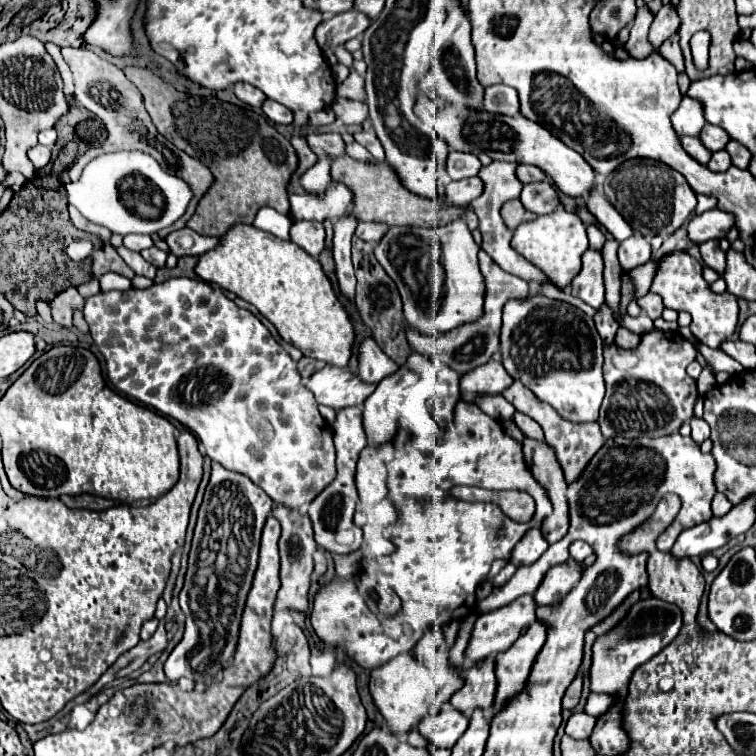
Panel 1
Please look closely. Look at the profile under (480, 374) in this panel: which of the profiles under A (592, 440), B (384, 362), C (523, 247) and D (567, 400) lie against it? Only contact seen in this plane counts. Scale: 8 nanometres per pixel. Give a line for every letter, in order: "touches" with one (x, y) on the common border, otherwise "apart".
A: touches (507, 387)
B: apart
C: apart
D: touches (506, 371)

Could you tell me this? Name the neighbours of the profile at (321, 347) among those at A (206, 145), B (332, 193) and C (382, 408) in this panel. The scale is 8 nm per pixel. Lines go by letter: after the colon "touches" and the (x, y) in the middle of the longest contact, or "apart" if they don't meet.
A: touches (234, 224)
B: touches (309, 220)
C: apart

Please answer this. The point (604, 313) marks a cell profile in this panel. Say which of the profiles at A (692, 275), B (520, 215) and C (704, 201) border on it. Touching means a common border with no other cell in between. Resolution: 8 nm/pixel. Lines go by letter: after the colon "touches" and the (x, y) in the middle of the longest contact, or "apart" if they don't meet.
A: apart
B: apart
C: apart

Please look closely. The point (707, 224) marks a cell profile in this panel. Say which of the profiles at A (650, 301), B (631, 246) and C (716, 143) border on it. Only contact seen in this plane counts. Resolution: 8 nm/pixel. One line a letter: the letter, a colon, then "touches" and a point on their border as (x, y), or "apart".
A: apart
B: apart
C: apart

